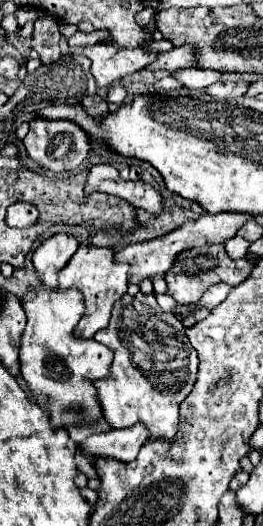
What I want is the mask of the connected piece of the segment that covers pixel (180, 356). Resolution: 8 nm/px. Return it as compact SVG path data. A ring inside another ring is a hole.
M123 295L113 307L109 327L97 331L95 339L115 353L111 375L95 381L105 421L109 425L143 423L151 439L173 439L179 405L193 389L199 363L181 319L163 313L153 295Z

